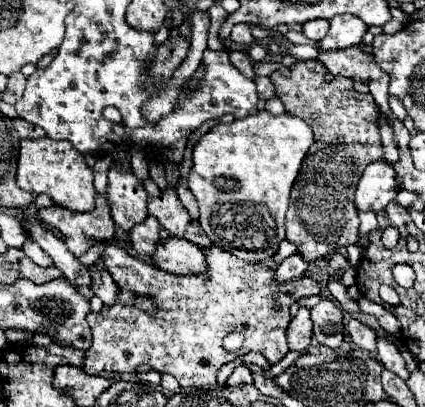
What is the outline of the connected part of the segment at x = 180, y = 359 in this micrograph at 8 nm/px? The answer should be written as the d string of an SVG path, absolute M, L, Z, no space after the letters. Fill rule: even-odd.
M95 240L91 246L101 246L103 252L99 256L99 260L107 266L107 272L113 276L113 280L119 286L119 296L117 302L113 306L103 306L101 312L91 312L87 316L87 322L91 326L93 332L93 346L85 352L85 370L89 374L99 374L99 372L135 372L139 364L147 364L157 372L167 372L173 374L179 384L183 388L205 388L205 386L217 386L217 374L219 368L231 360L241 358L243 354L255 350L261 352L269 364L279 362L287 352L287 338L285 338L285 330L289 324L289 306L303 298L303 296L311 296L311 294L319 294L319 286L317 282L313 282L311 278L303 276L299 280L289 280L283 284L275 284L273 280L273 270L265 264L253 264L247 260L239 260L237 256L233 256L231 252L223 250L221 246L209 246L207 250L207 276L175 276L175 274L167 274L161 268L143 262L135 256L131 256L125 248L111 244L107 240ZM135 294L147 294L147 296L155 296L155 300L159 300L159 312L153 314L145 314L139 312L137 308L131 308L131 296ZM239 330L245 334L245 344L237 350L237 352L225 352L223 350L223 338L233 332Z

